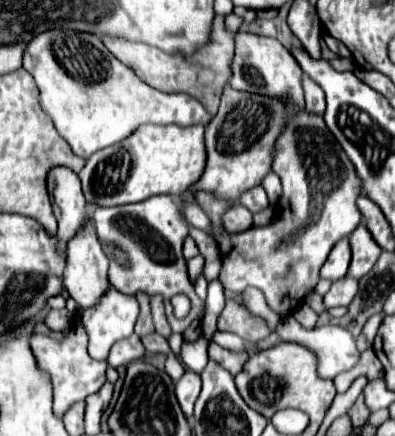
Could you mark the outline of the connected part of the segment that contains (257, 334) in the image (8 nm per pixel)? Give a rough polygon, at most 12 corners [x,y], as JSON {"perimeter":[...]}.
{"perimeter":[[231,298],[217,320],[217,330],[249,342],[269,334],[265,320],[251,316]]}

